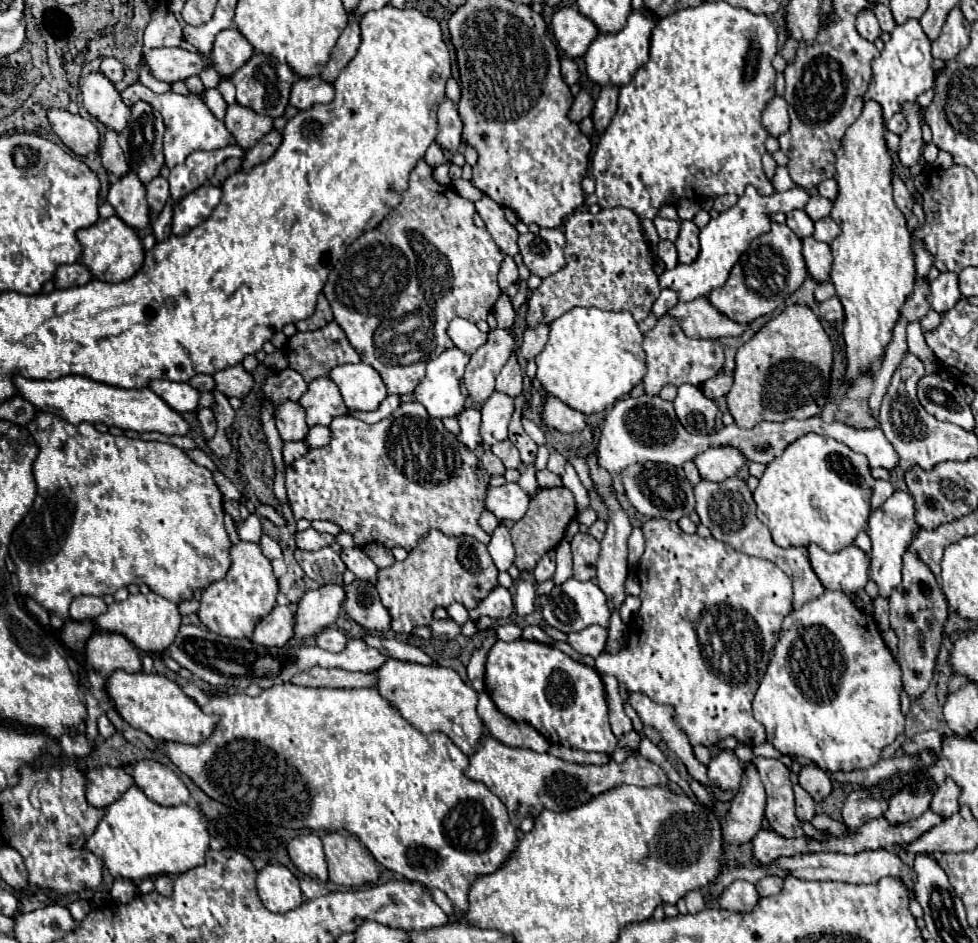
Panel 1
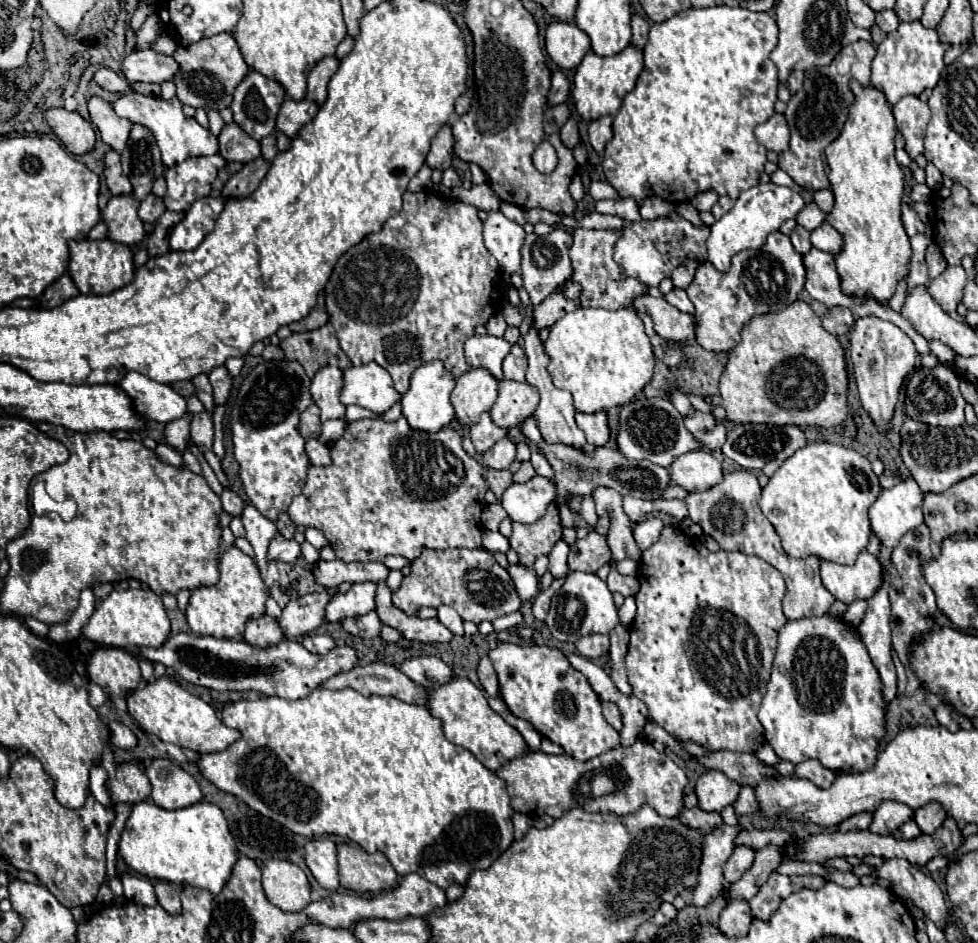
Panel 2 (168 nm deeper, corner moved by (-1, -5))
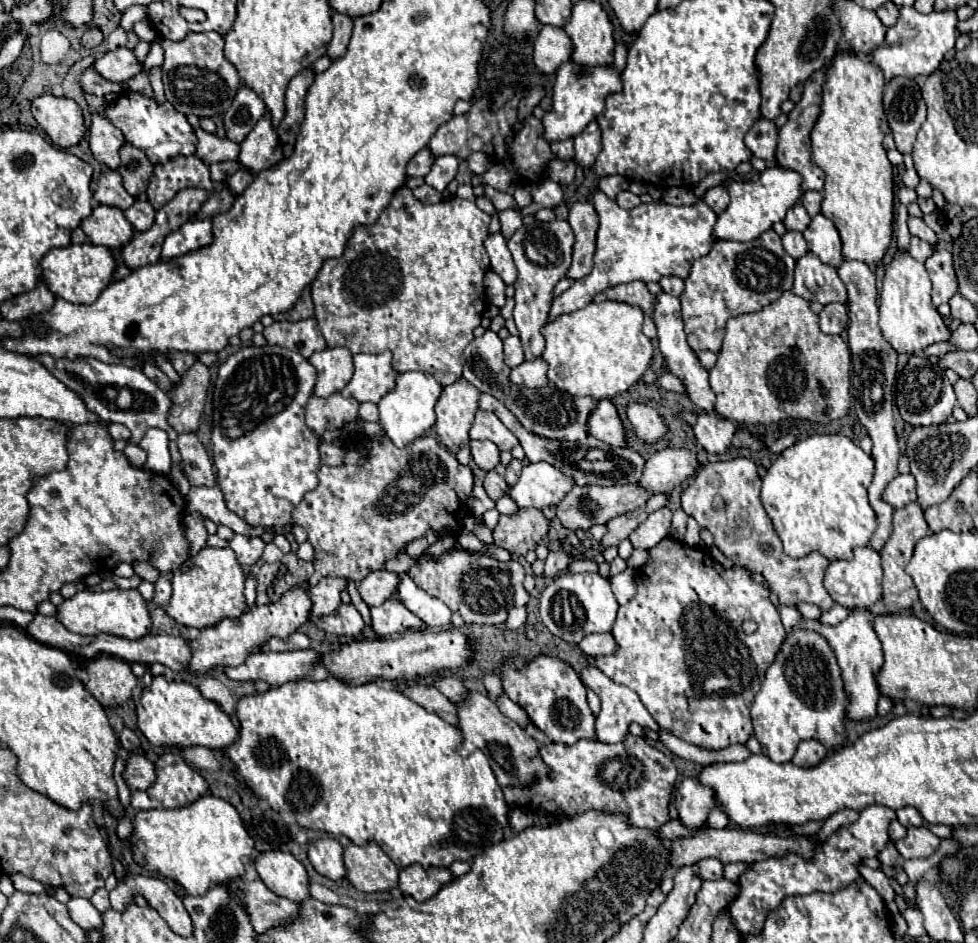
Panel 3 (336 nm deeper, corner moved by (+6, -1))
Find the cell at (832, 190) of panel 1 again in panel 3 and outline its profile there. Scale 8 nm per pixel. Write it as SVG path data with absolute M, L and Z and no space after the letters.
M807 190L803 194L803 206L807 208L807 214L809 216L817 216L821 212L821 202L823 202L823 194L821 192L815 192L815 190Z

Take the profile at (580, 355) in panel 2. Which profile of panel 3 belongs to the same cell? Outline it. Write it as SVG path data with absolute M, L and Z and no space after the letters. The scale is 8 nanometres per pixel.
M591 302L589 306L561 314L541 330L547 348L543 360L549 364L547 378L559 390L573 396L591 396L595 400L615 398L637 384L649 368L653 346L641 332L643 312L623 302Z

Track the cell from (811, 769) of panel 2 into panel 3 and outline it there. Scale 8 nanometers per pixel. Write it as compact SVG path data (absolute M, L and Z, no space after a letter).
M805 740L799 744L797 754L793 756L793 764L795 766L817 766L825 760L827 756L827 748L823 744L819 744L817 740Z

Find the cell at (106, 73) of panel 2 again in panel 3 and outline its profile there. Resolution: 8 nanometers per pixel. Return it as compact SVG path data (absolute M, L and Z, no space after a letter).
M93 66L83 72L83 76L81 76L81 86L83 86L85 92L97 94L97 96L121 94L121 92L123 92L123 84L119 84L119 82L109 82L109 80L103 78L101 74L97 74Z

